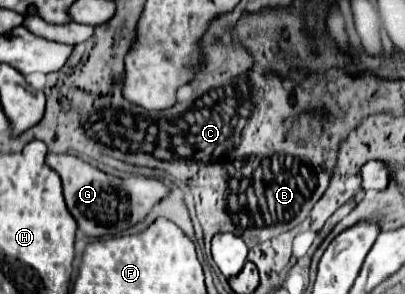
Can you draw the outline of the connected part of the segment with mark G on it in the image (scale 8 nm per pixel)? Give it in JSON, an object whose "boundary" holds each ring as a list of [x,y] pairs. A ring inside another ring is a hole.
{"boundary":[[[48,154],[46,164],[60,174],[66,206],[74,216],[78,230],[84,232],[86,236],[122,234],[128,228],[140,224],[150,214],[150,210],[170,194],[168,186],[158,178],[146,178],[146,176],[118,178],[70,154]]]}

